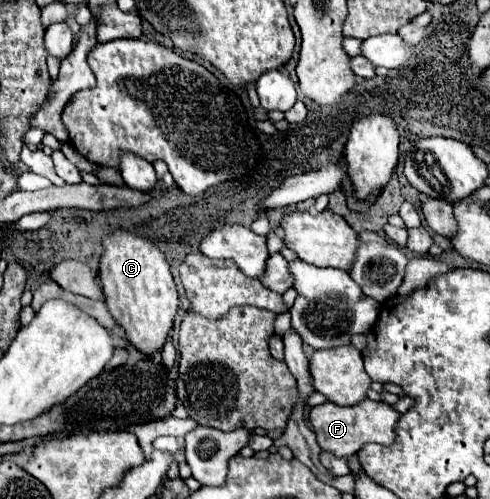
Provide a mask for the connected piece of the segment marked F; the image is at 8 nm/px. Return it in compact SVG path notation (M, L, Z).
M363 399L361 403L357 403L357 407L341 407L341 405L333 405L331 401L311 407L309 413L309 421L315 429L317 435L317 443L321 445L323 451L331 451L337 457L351 457L355 453L359 453L359 449L367 443L377 443L377 445L393 445L395 441L395 425L401 419L401 413L395 411L391 405L383 403L383 401L371 401L371 399Z

